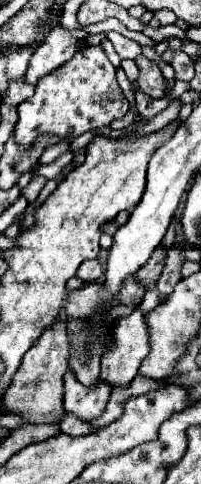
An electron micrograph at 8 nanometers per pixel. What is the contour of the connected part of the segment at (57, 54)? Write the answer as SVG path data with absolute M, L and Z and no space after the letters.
M61 24L55 26L31 56L25 80L37 84L39 78L49 74L57 66L63 66L63 62L71 60L77 52L77 44L77 38L67 28L63 28Z

